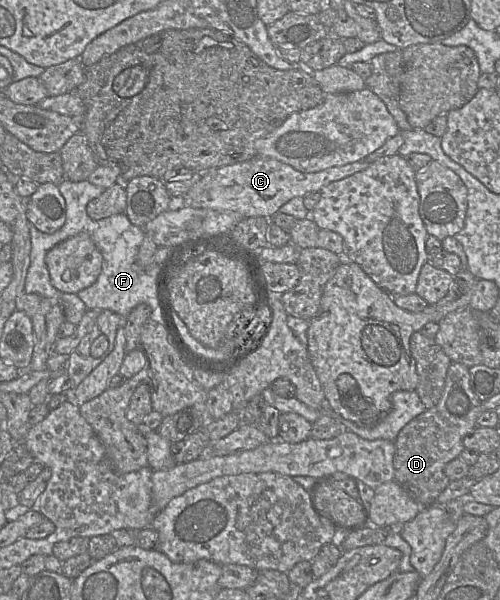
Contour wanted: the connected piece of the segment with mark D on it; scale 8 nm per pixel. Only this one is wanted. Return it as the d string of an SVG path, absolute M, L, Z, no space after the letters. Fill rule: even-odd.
M451 362L438 403L399 431L394 441L394 481L406 489L422 508L436 505L437 498L447 488L450 481L445 466L463 451L463 439L478 427L477 419L481 413L481 401L470 386L469 368Z

